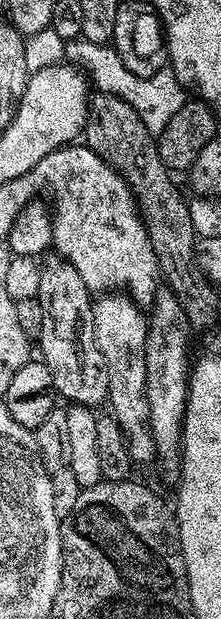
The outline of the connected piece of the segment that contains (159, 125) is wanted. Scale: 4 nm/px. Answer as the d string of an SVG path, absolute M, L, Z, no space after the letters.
M79 37L67 42L65 47L66 55L70 58L67 60L71 64L80 65L87 80L93 86L95 83L98 86L95 88L101 94L115 95L128 105L132 105L132 109L136 109L136 113L140 113L140 121L144 121L144 125L148 125L148 129L156 137L161 134L168 125L168 121L188 100L187 88L183 87L181 81L175 77L173 70L167 69L152 77L136 77L131 71L124 69L124 61L120 61L120 57L112 45L93 43Z

